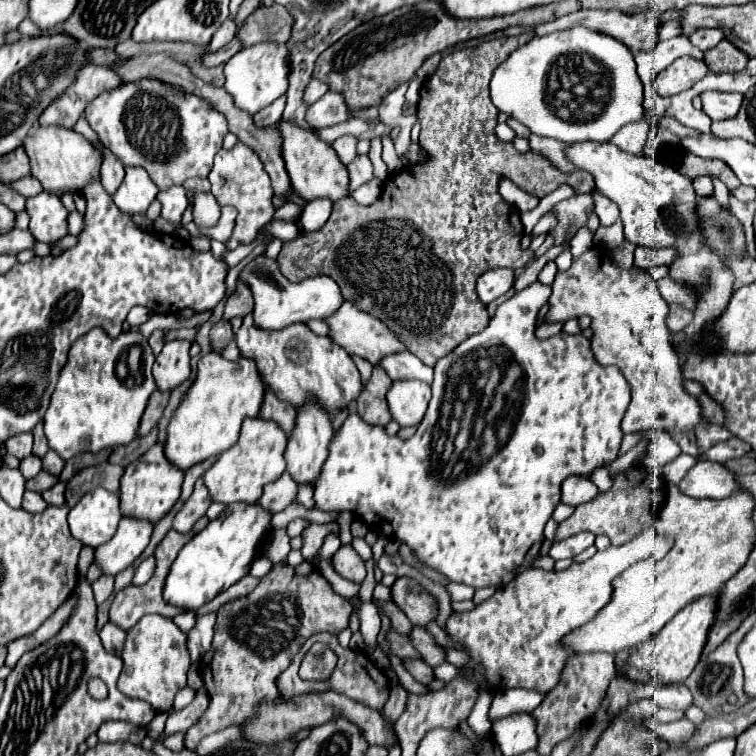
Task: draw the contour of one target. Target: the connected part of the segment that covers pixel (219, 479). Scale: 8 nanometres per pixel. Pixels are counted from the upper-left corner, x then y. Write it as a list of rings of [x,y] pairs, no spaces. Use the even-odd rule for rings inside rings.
[[[248,417],[242,423],[238,447],[224,451],[218,461],[204,473],[206,487],[212,495],[212,501],[220,503],[254,503],[262,495],[262,489],[266,483],[276,481],[280,473],[286,469],[284,461],[284,449],[286,449],[286,433],[276,421],[266,421],[262,417]]]

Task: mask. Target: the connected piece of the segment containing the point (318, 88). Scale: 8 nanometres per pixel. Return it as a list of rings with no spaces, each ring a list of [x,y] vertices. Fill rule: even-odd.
[[[312,79],[312,81],[308,83],[308,87],[304,89],[302,103],[304,103],[304,105],[312,105],[312,103],[314,103],[318,97],[322,97],[326,91],[328,91],[326,83],[322,83],[322,81],[318,81],[318,79]]]

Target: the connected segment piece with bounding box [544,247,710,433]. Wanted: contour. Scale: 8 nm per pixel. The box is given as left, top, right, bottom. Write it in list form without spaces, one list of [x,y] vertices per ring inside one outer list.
[[[598,247],[588,249],[572,267],[558,271],[552,283],[550,309],[544,321],[558,323],[580,315],[592,317],[592,351],[600,365],[616,365],[632,387],[632,401],[622,419],[624,433],[646,429],[660,431],[694,431],[700,425],[710,425],[702,415],[702,407],[694,395],[684,389],[684,377],[678,367],[678,357],[670,345],[670,331],[664,323],[668,303],[662,299],[656,281],[646,269],[622,269],[608,251]]]

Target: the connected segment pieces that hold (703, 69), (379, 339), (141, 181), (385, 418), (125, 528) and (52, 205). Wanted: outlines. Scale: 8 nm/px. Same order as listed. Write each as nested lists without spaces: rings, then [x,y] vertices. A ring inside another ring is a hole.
[[[680,57],[676,59],[660,77],[656,77],[656,91],[660,95],[674,95],[688,87],[692,87],[696,81],[706,77],[710,73],[710,67],[704,59],[696,57]]]
[[[346,301],[332,317],[326,319],[326,323],[330,325],[330,337],[334,341],[338,341],[338,345],[342,349],[346,349],[346,353],[360,355],[374,365],[378,361],[382,361],[384,357],[400,353],[406,349],[406,345],[400,341],[400,337],[392,329],[388,329],[388,325],[384,321],[380,321],[378,317],[374,317],[366,311],[360,311],[352,301]]]
[[[126,167],[126,175],[118,191],[114,193],[114,203],[122,213],[146,213],[148,205],[156,199],[158,189],[150,181],[146,169],[142,167]]]
[[[376,365],[370,381],[364,385],[362,393],[356,399],[358,415],[366,423],[384,427],[392,419],[388,405],[386,405],[386,393],[388,393],[390,385],[392,385],[392,379],[388,377],[388,373],[380,365]]]
[[[124,517],[118,523],[116,535],[108,543],[96,547],[94,563],[102,569],[102,575],[118,575],[126,567],[130,567],[146,549],[152,527],[154,525],[148,521]]]
[[[40,193],[26,199],[26,213],[30,215],[30,233],[38,241],[56,241],[68,233],[66,215],[68,211],[60,203],[58,195]]]

